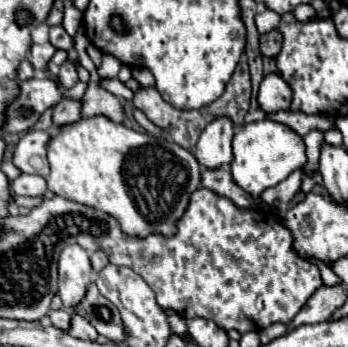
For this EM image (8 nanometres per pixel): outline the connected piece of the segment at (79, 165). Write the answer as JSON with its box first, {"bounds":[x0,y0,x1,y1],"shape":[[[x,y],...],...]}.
{"bounds":[48,117,202,239],"shape":[[[106,117],[80,119],[70,127],[58,127],[56,133],[52,135],[52,141],[48,143],[48,161],[50,161],[48,189],[54,195],[104,211],[106,215],[114,217],[120,223],[126,235],[140,239],[148,235],[164,235],[164,237],[174,235],[176,223],[188,209],[190,195],[202,187],[200,165],[190,151],[178,147],[172,139],[156,139],[148,133],[128,129],[122,123],[112,123]]]}

